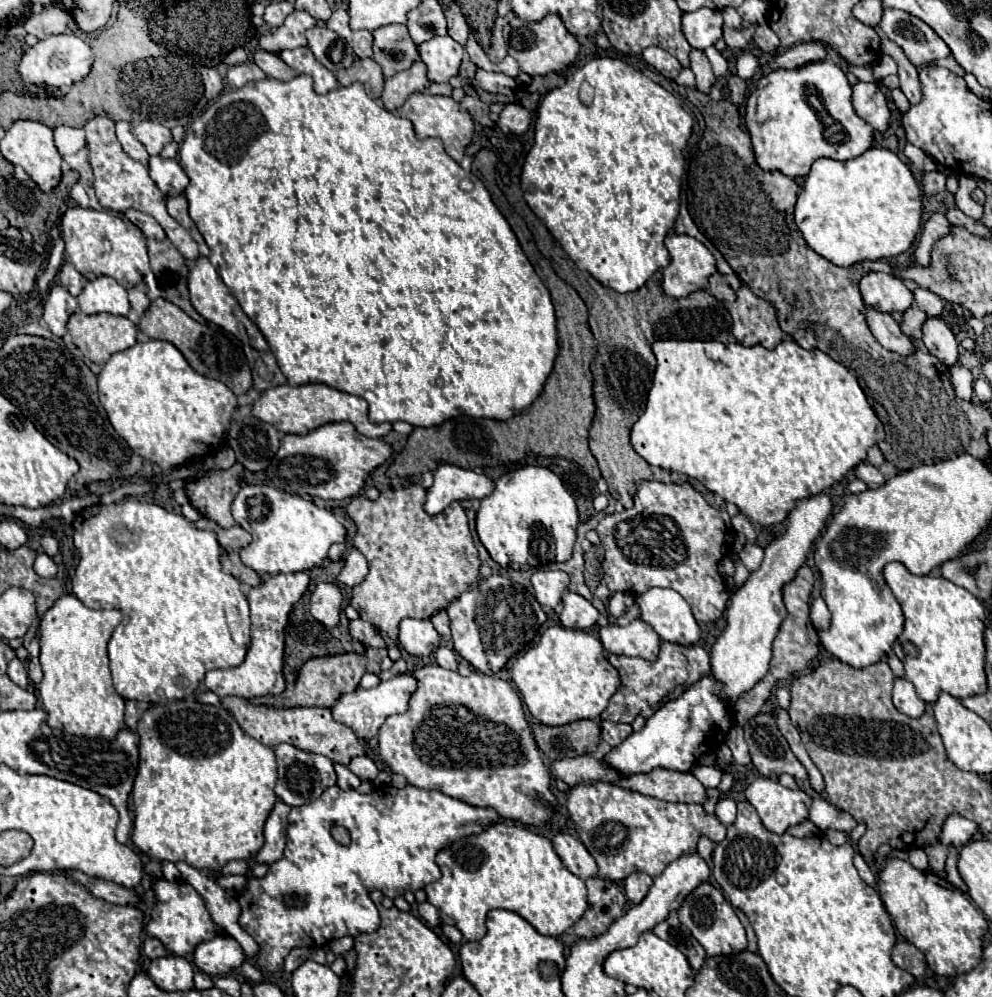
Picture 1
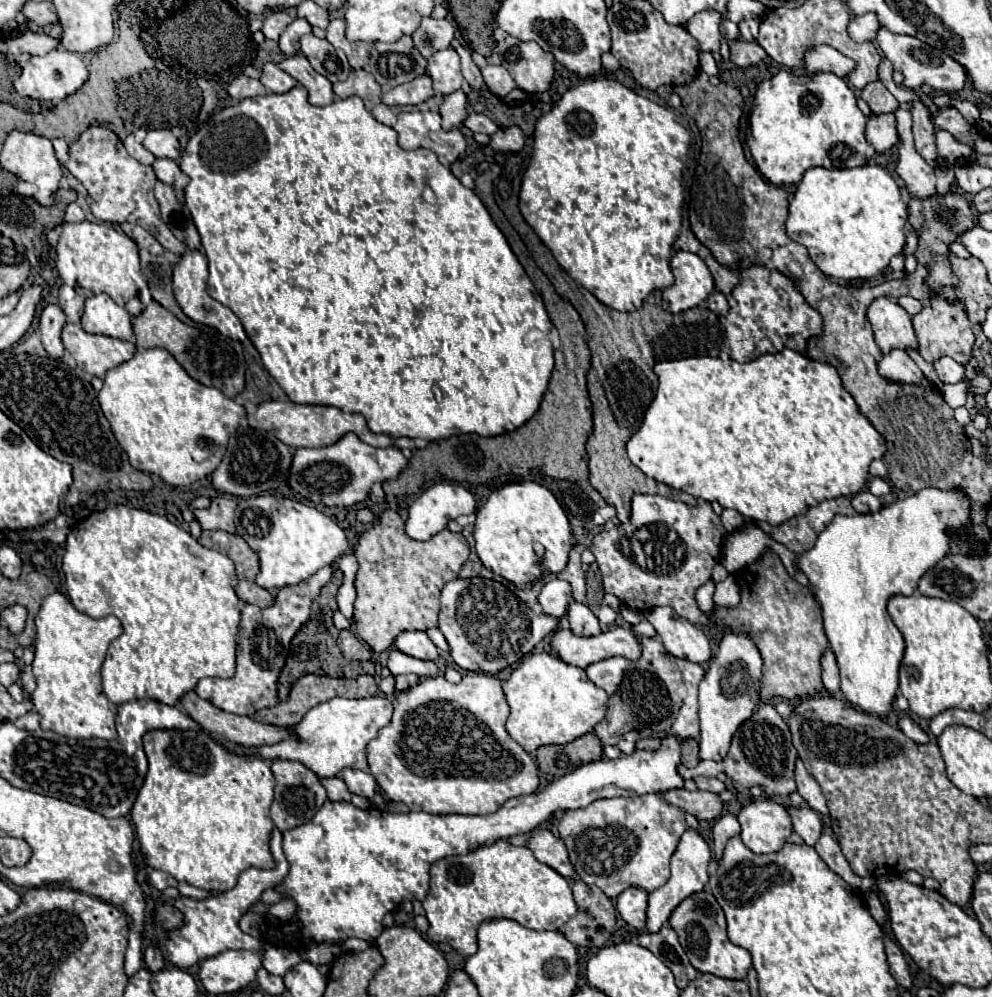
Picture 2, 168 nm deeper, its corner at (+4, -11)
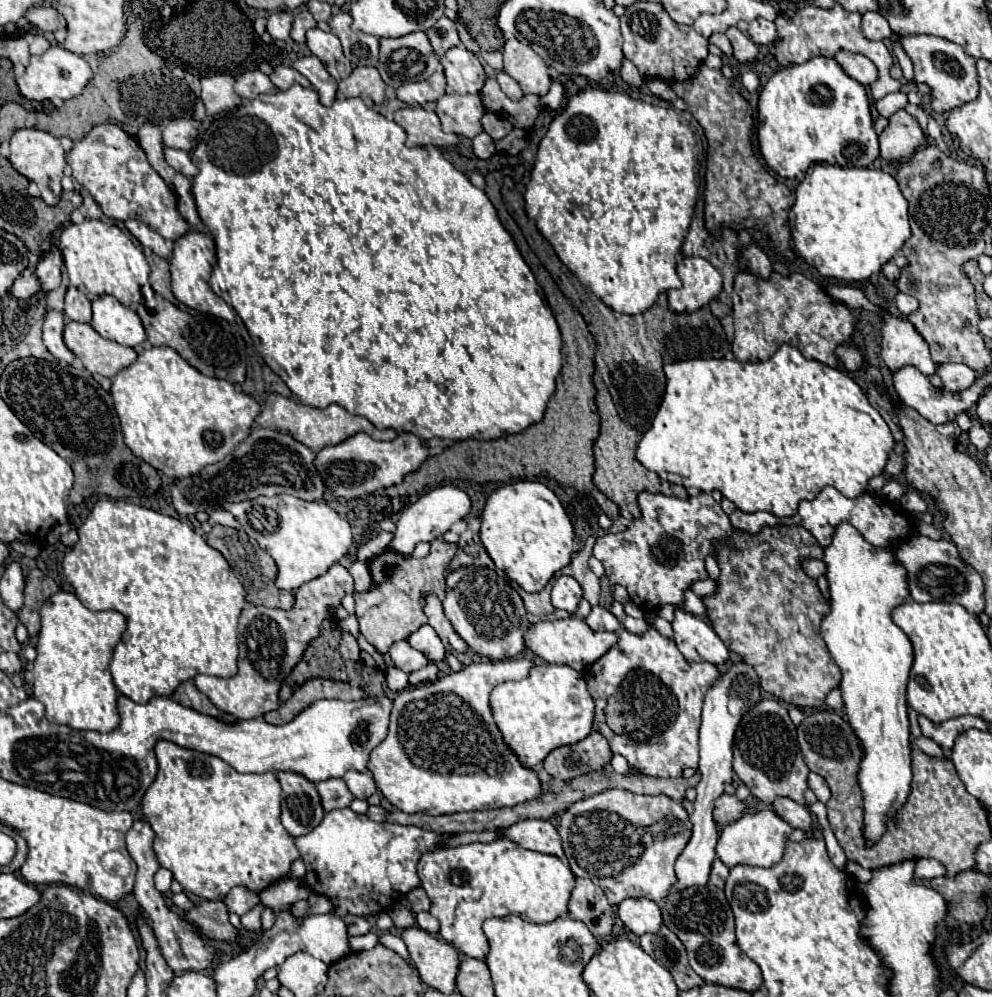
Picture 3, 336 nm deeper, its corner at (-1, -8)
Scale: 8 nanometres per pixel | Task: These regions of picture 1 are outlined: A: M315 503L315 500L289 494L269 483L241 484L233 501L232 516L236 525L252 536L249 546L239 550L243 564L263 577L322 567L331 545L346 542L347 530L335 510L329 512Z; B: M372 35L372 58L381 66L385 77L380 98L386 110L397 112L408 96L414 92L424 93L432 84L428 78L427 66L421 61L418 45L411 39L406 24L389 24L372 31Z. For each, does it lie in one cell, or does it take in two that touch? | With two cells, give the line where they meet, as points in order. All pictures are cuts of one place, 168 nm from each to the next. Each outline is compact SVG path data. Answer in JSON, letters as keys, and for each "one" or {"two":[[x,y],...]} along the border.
{"A":"one","B":{"two":[[419,59],[416,59],[406,69],[397,71],[385,78]]}}

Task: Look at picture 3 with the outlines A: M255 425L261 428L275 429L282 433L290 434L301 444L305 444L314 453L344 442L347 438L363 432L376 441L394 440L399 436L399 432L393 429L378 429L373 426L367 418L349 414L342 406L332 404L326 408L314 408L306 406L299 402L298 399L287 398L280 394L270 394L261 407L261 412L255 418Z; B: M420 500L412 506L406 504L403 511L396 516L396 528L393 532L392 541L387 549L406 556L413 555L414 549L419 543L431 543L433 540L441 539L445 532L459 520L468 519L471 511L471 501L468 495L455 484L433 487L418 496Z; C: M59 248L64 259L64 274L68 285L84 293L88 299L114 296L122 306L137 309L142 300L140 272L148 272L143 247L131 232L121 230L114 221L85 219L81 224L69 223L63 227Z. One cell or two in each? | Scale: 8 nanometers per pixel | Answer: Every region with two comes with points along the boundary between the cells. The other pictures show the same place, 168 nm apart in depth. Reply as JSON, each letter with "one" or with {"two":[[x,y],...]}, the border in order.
{"A":"one","B":"one","C":"one"}

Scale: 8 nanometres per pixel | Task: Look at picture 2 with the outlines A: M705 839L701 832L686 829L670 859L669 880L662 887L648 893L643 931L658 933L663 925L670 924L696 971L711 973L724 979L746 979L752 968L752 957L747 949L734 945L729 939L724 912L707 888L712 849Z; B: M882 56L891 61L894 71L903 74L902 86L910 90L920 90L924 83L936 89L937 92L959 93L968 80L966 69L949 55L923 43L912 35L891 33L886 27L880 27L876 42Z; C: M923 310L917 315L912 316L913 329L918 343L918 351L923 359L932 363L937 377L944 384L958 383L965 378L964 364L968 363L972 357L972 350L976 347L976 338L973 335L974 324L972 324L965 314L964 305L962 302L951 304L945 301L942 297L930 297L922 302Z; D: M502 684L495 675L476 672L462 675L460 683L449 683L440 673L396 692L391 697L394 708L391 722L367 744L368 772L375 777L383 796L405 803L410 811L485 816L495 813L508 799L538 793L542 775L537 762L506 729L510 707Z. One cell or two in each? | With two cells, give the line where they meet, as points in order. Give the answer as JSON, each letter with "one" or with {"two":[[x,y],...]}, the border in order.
{"A":{"two":[[707,888],[687,896],[670,913],[668,923]]},"B":"one","C":{"two":[[932,363],[939,356],[948,355],[963,364]]},"D":"one"}

